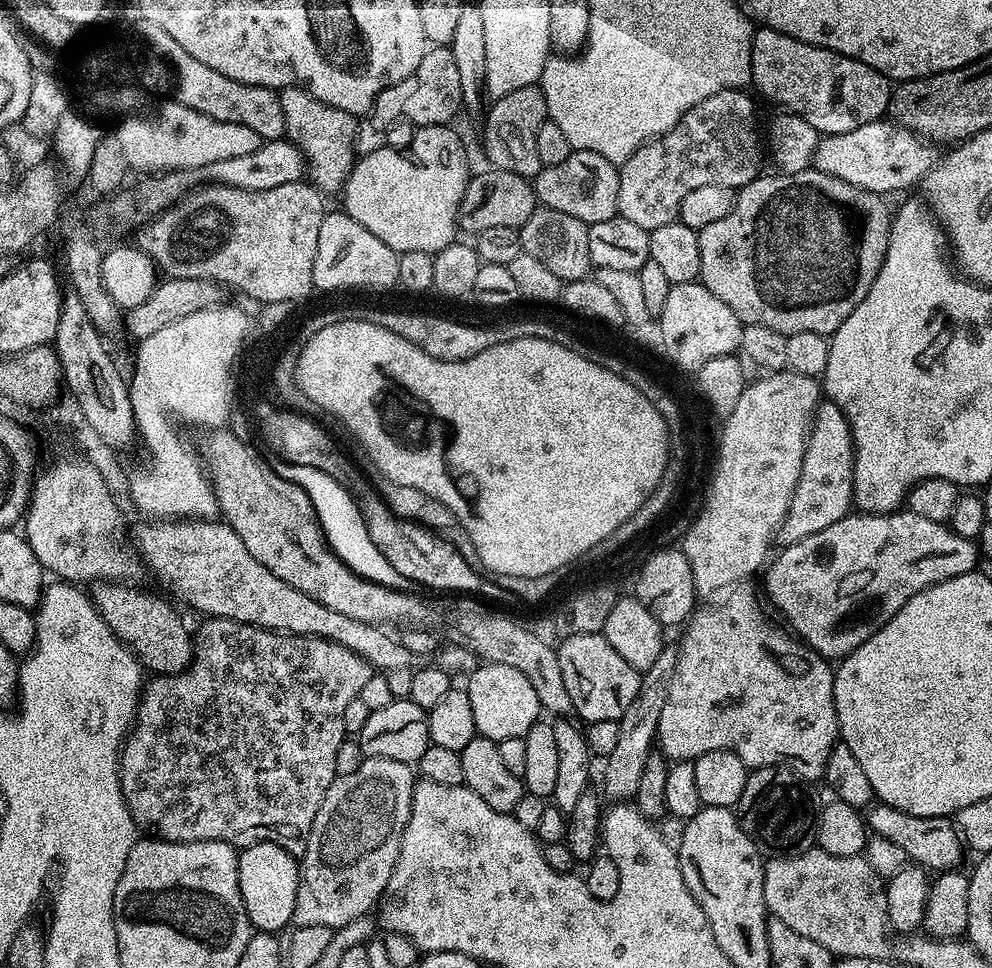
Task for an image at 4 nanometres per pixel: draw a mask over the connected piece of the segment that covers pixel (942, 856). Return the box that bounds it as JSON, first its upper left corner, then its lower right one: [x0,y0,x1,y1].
[866,802,966,874]

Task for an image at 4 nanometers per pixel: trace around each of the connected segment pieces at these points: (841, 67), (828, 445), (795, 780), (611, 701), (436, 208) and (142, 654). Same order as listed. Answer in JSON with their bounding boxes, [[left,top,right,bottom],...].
[[752,26,893,136],[776,399,856,545],[738,768,818,857],[556,632,641,724],[342,124,470,254],[90,582,194,676]]

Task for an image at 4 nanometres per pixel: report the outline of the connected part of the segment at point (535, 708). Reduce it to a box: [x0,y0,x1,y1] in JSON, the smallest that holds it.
[466,663,542,742]

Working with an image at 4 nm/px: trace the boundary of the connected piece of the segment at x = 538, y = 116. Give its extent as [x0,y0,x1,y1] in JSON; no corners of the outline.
[484,84,548,178]

